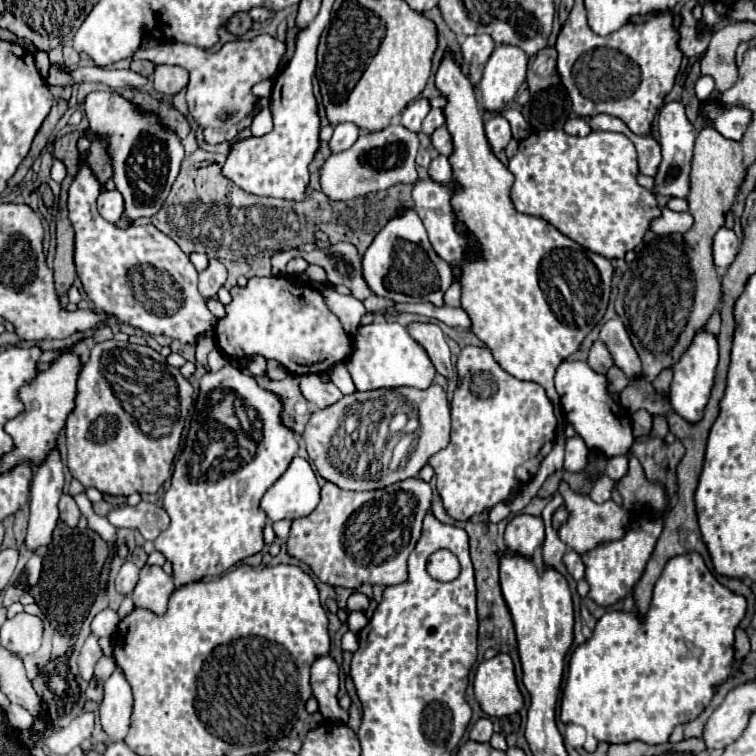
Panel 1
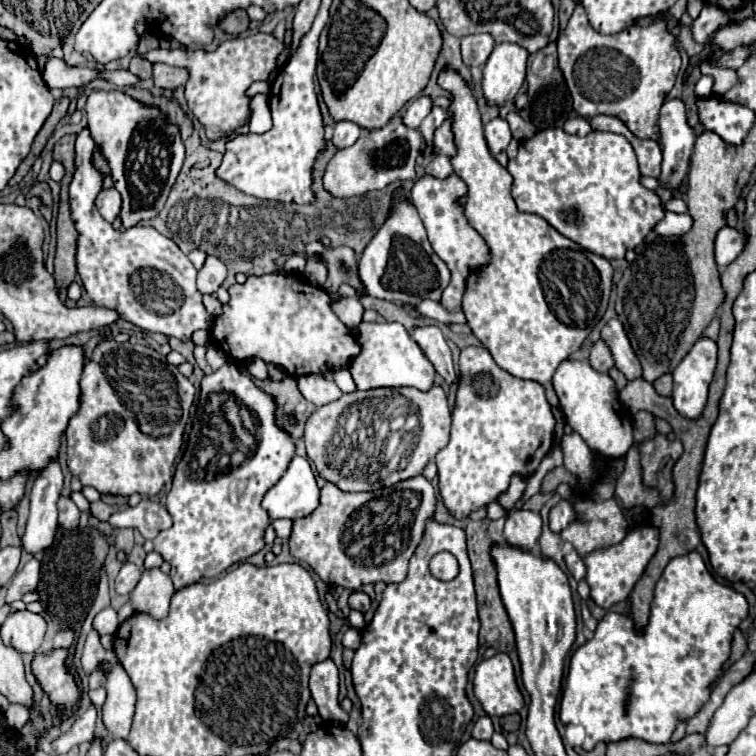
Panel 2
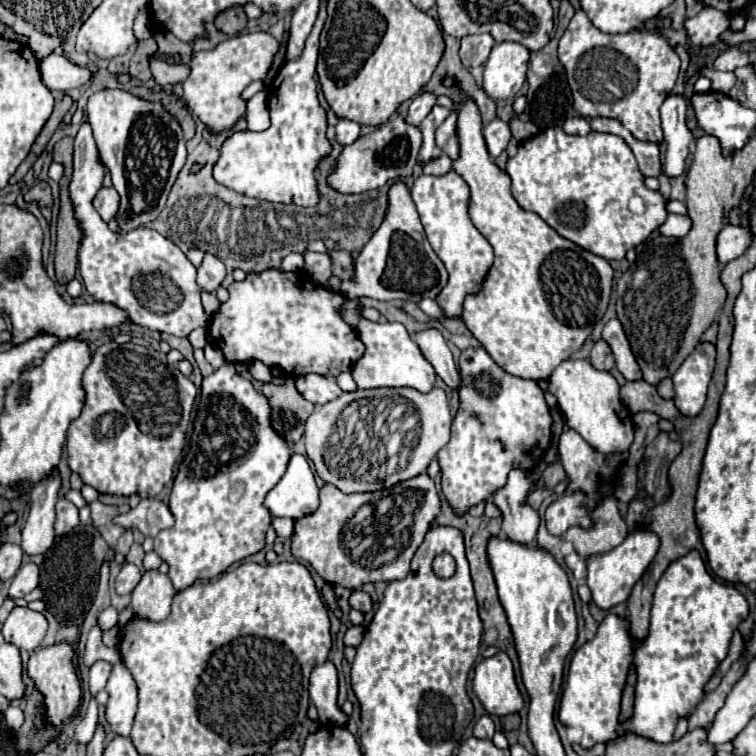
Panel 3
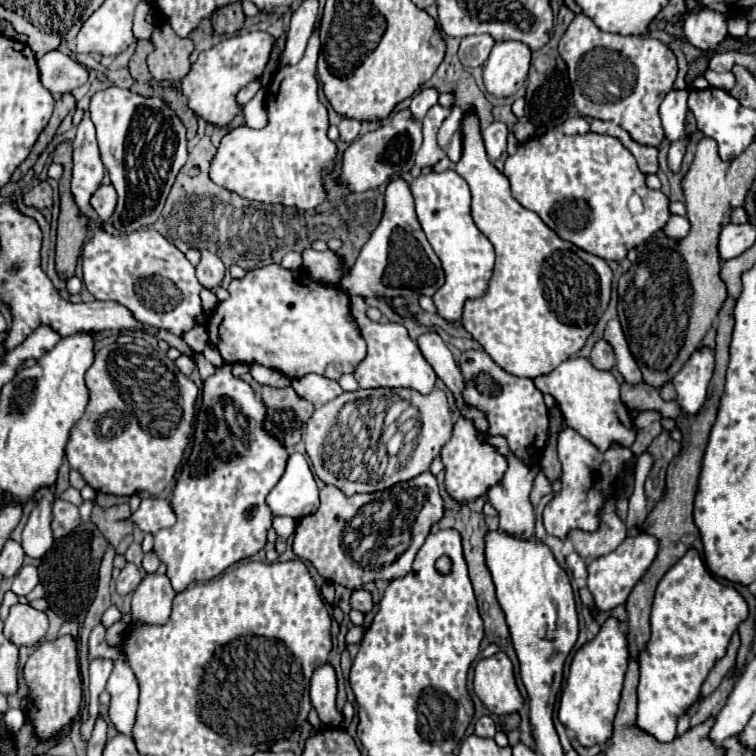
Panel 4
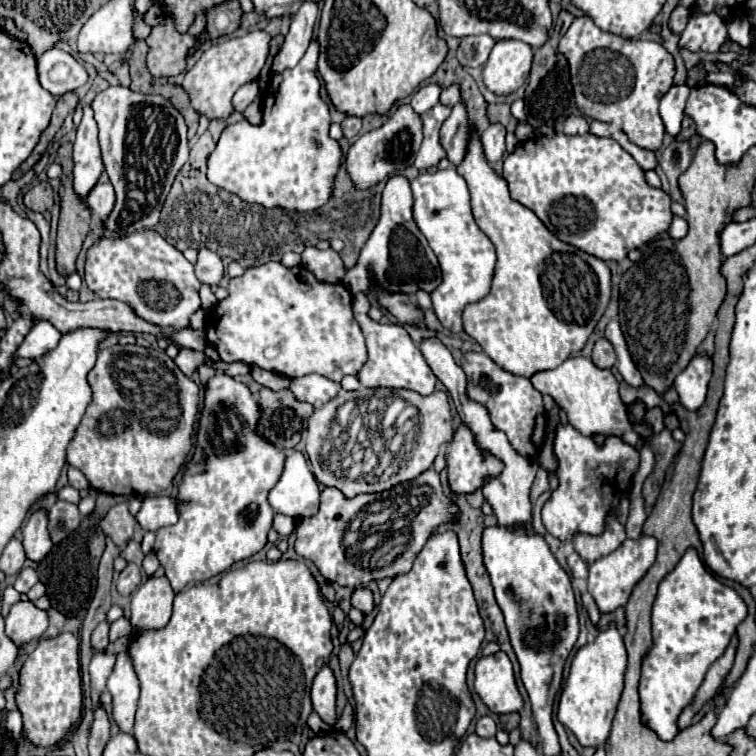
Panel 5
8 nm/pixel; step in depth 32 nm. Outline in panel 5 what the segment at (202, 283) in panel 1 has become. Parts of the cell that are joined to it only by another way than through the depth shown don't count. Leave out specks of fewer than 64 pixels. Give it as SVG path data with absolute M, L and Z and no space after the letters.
M208 248L198 250L198 260L194 264L196 276L200 282L206 282L210 286L216 286L224 274L224 264L216 252L210 252Z

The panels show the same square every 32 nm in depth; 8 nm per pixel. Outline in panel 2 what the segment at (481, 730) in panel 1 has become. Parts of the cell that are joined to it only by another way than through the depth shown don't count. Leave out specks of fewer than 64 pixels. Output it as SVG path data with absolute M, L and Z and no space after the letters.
M482 716L476 720L474 728L472 728L472 738L476 740L490 740L494 734L494 726L492 726L492 720L488 716Z

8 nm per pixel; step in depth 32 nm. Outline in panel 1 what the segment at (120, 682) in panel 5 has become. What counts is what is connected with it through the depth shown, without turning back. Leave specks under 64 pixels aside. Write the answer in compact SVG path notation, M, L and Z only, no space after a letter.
M116 668L112 676L104 682L104 700L100 704L100 722L104 732L112 740L124 740L130 728L130 716L132 716L132 688Z

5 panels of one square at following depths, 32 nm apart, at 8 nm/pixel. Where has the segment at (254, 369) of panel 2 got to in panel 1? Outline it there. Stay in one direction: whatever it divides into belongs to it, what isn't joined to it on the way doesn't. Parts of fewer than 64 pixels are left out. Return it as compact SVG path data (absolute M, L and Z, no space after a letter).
M254 356L248 360L248 372L252 376L266 376L266 360L262 356Z

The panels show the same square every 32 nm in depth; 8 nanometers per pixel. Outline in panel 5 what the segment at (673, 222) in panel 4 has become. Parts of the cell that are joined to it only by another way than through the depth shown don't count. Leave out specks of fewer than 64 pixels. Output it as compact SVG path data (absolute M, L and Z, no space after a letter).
M676 216L676 218L672 220L672 226L670 226L670 236L672 236L674 240L678 240L678 238L684 238L686 232L688 232L688 224L686 224L686 220Z

